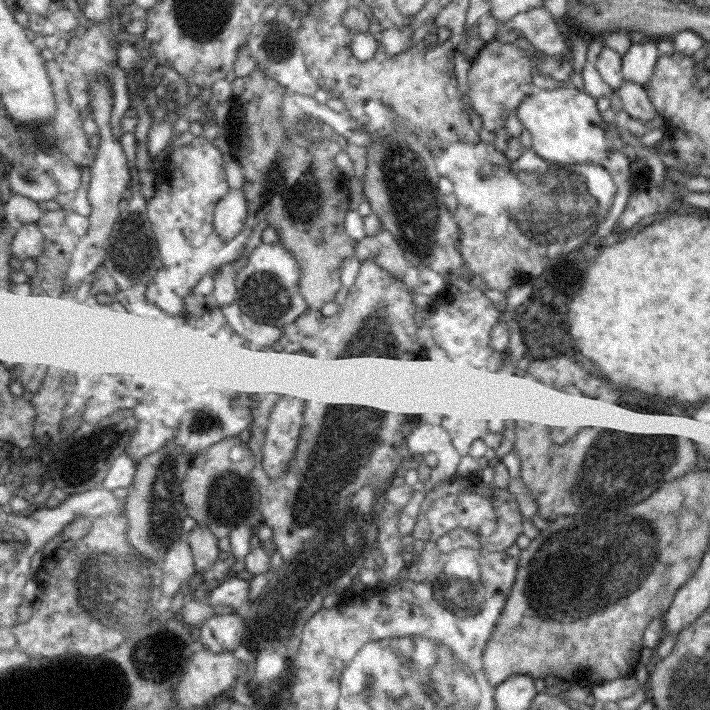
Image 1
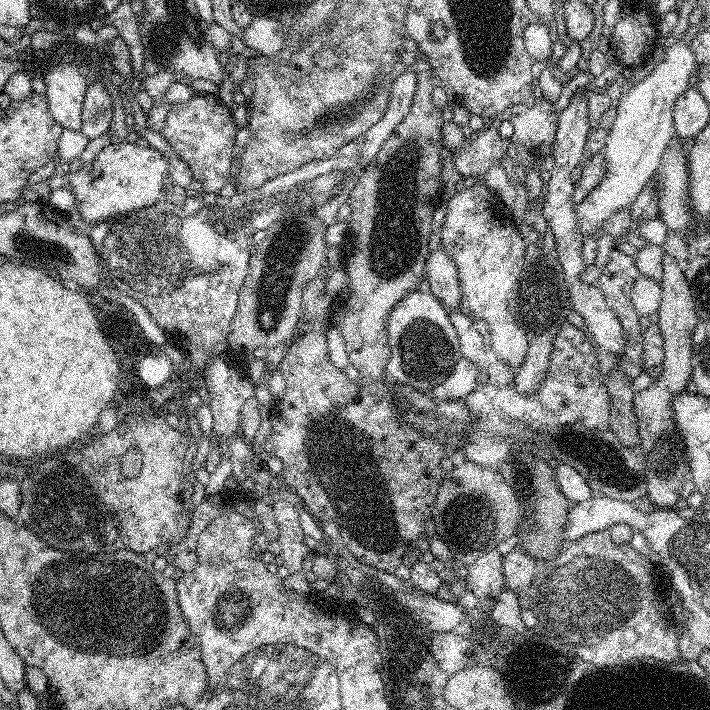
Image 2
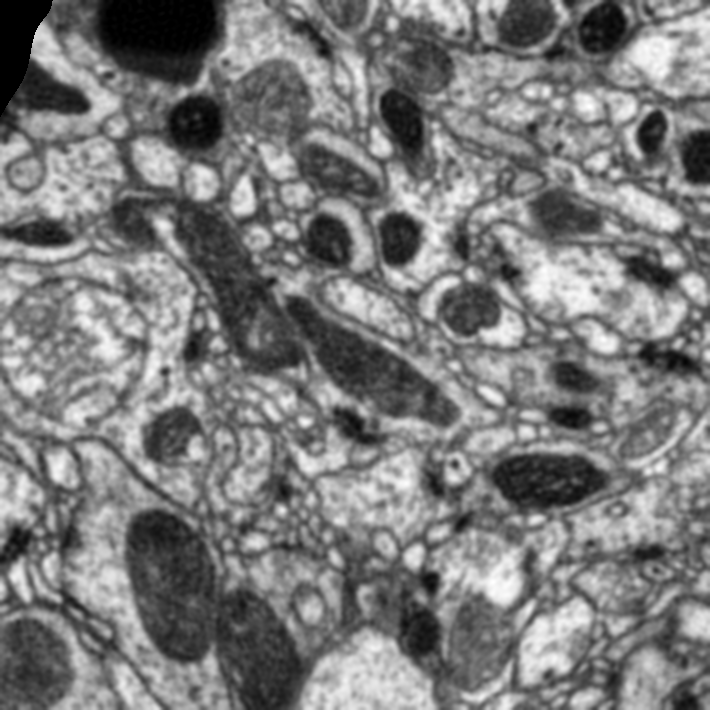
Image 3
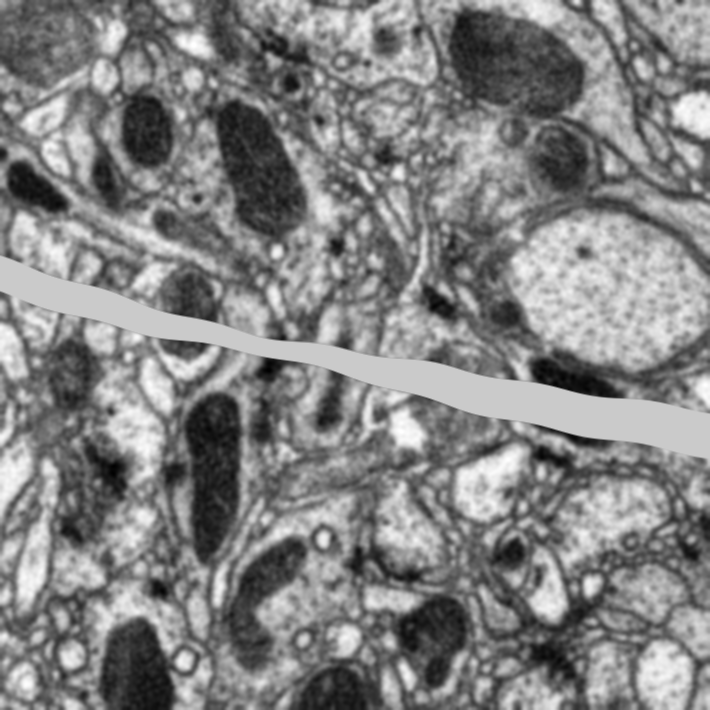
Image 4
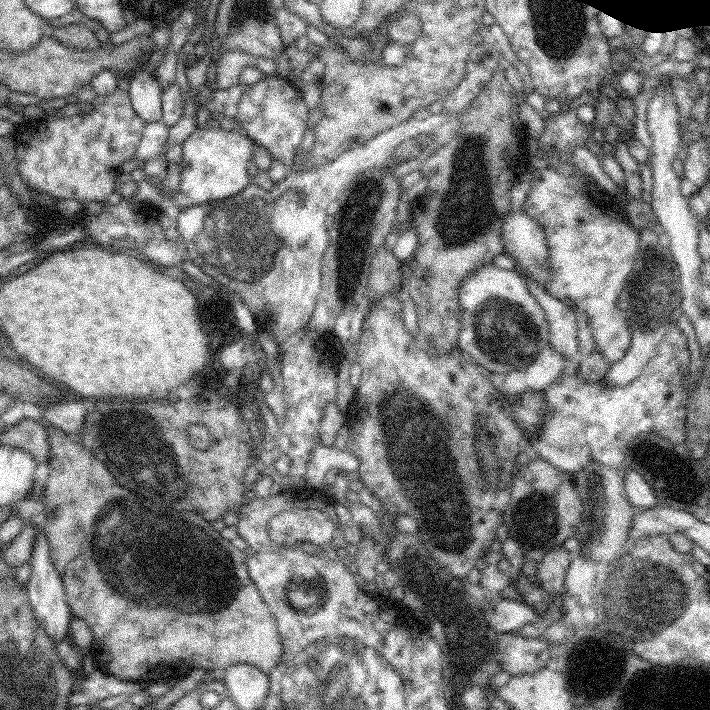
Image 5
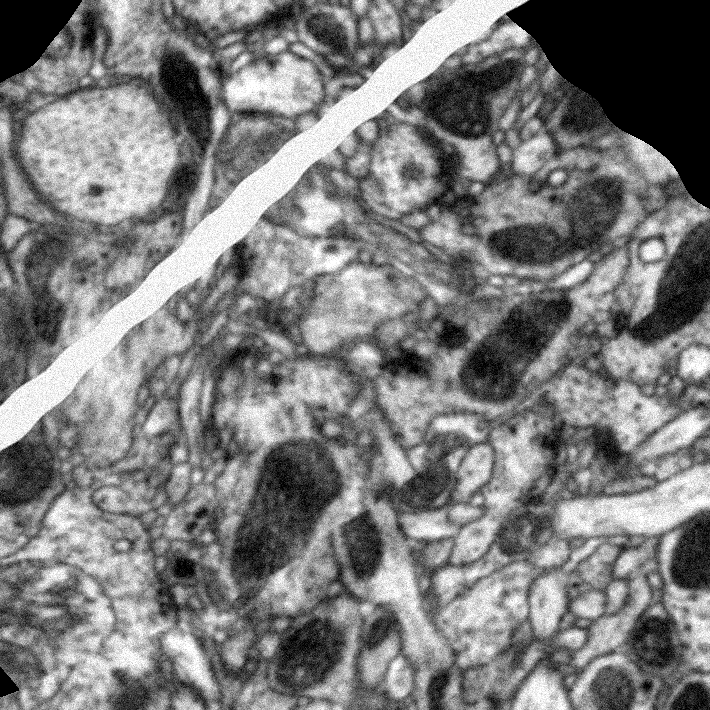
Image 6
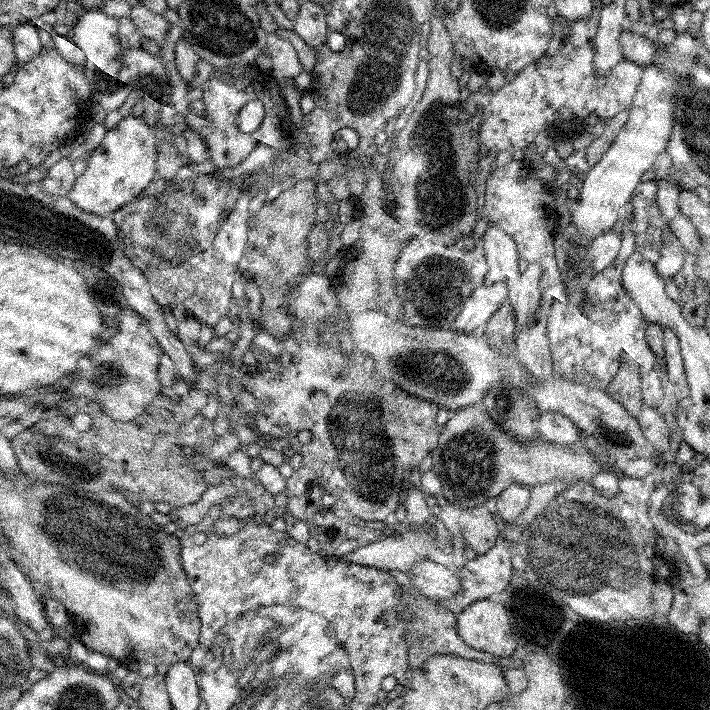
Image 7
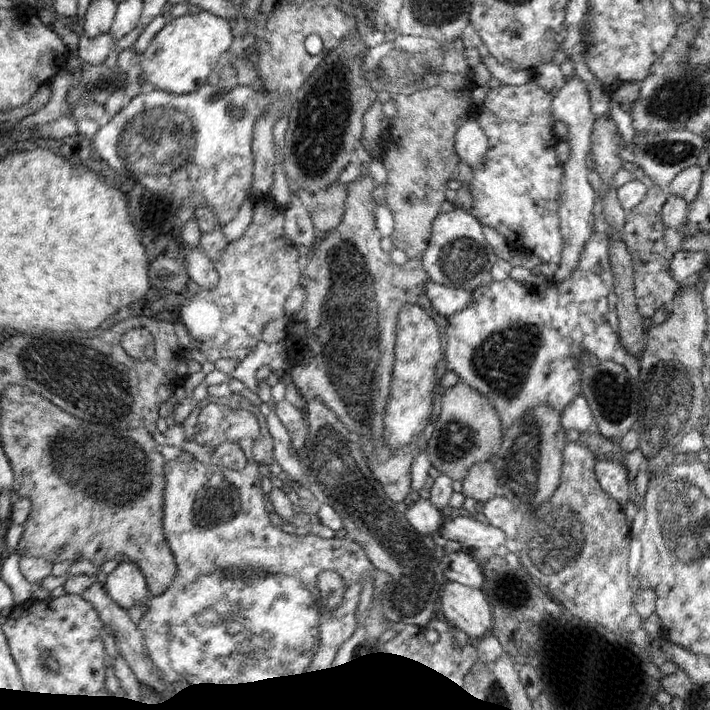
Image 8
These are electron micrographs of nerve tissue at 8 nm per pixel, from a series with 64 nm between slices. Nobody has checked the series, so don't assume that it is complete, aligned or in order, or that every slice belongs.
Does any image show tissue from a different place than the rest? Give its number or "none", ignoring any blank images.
none

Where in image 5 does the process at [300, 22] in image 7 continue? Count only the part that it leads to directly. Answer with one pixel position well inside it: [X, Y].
[340, 9]

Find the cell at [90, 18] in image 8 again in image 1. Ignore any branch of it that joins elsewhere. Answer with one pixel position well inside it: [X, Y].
[639, 64]

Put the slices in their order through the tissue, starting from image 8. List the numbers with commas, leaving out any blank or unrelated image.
8, 3, 1, 5, 2, 4, 6, 7

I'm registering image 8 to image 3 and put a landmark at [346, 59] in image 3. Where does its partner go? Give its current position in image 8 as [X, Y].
[628, 478]

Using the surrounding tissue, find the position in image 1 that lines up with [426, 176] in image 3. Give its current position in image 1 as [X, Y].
[131, 414]

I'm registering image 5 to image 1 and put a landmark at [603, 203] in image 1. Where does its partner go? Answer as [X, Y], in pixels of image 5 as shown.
[189, 238]

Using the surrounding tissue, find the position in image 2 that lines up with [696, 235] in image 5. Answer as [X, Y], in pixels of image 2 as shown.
[582, 239]

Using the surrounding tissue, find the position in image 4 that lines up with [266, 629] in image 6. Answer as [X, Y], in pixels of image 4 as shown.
[193, 126]

